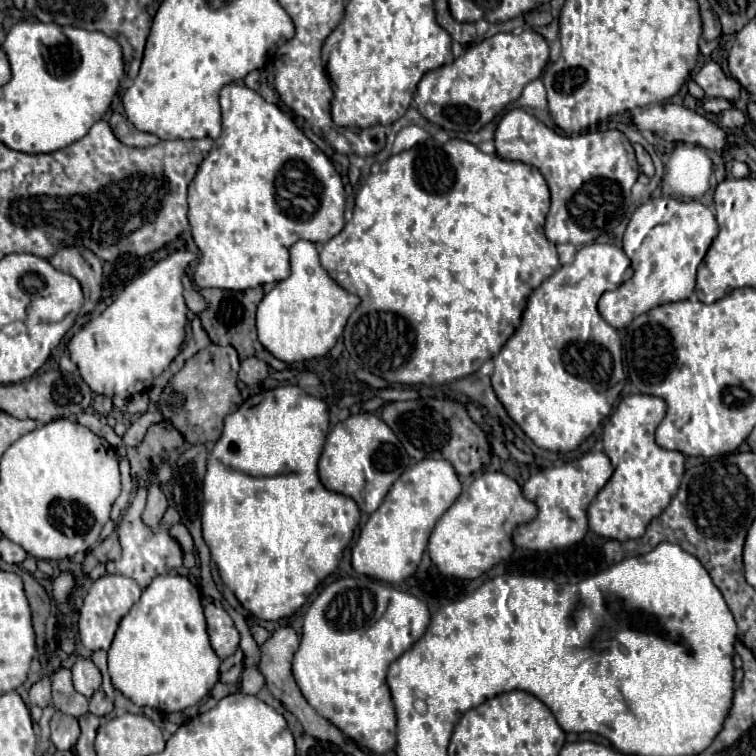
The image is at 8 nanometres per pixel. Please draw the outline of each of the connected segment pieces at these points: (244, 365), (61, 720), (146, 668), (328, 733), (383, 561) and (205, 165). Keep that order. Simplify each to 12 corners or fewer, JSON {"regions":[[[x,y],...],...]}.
{"regions":[[[256,357],[240,363],[240,381],[258,385],[268,365]],[[62,711],[52,715],[52,743],[72,749],[80,735],[78,719]],[[160,575],[108,649],[138,707],[182,711],[220,677],[186,575]],[[290,625],[260,645],[258,669],[270,693],[316,739],[344,735],[300,693],[290,665],[298,649]],[[448,461],[408,467],[362,527],[354,571],[412,577],[456,501]],[[246,85],[188,187],[202,289],[346,223],[332,161]]]}

